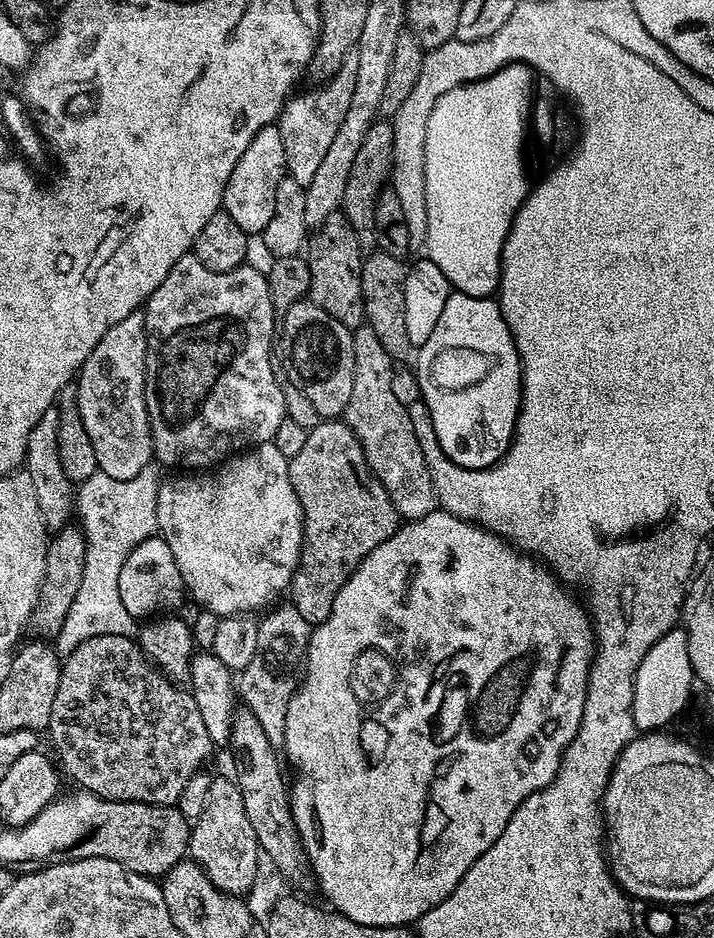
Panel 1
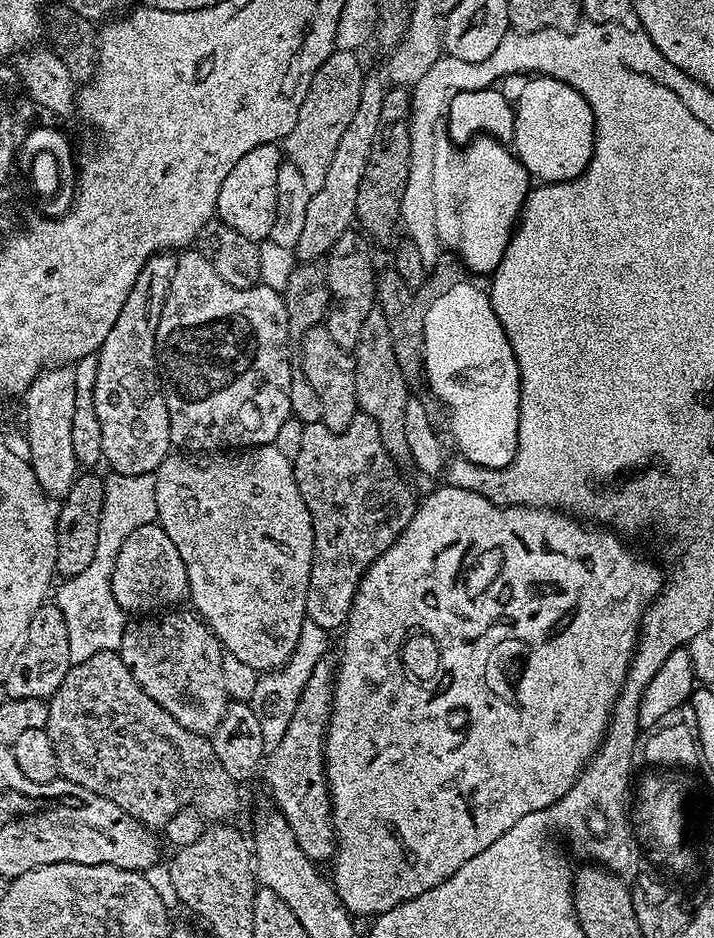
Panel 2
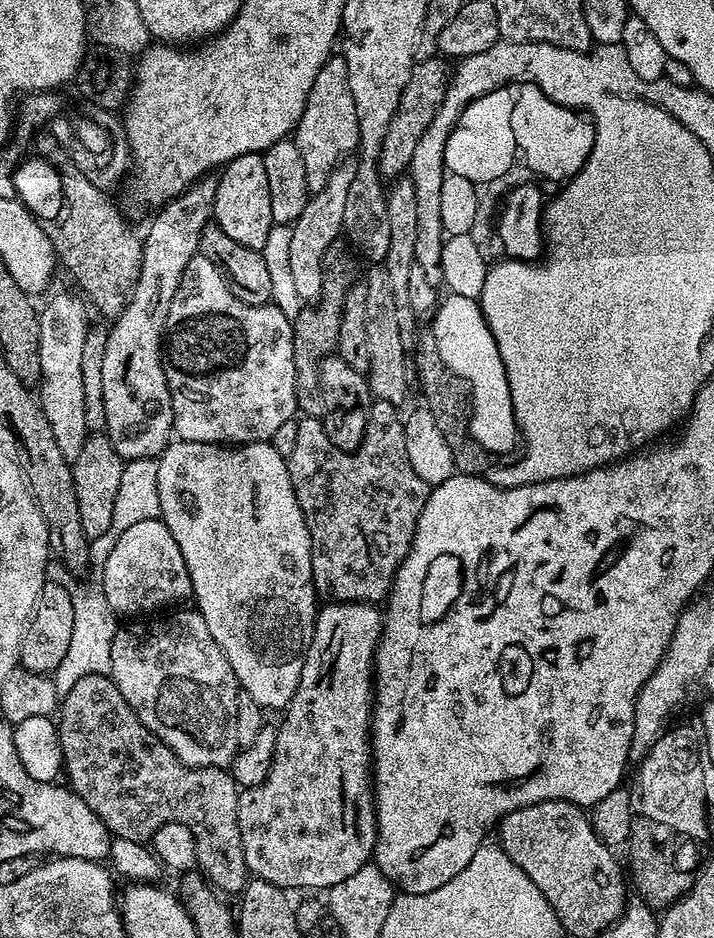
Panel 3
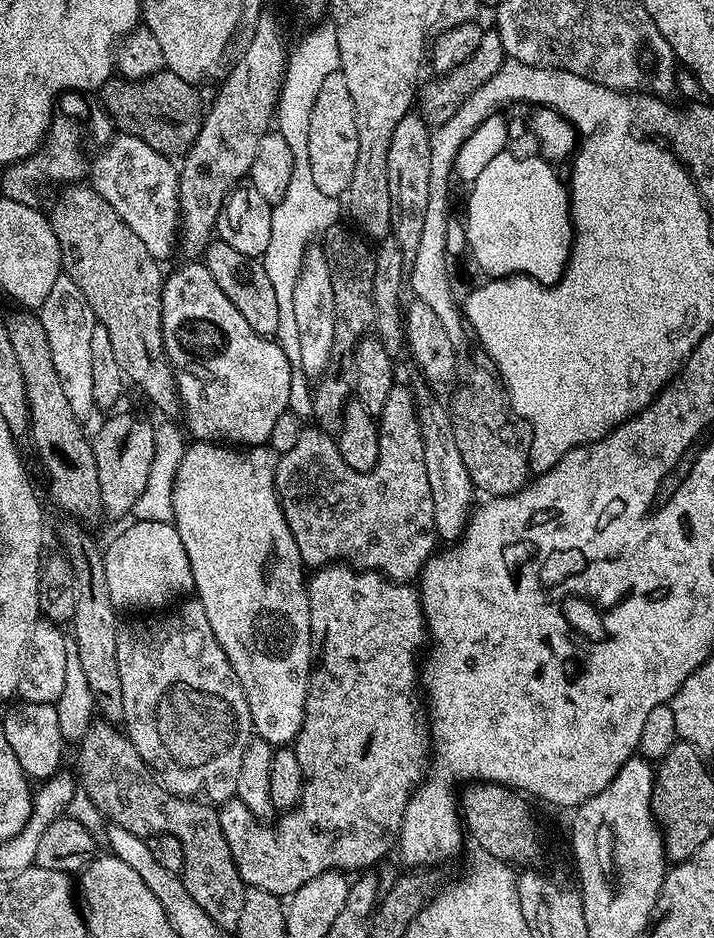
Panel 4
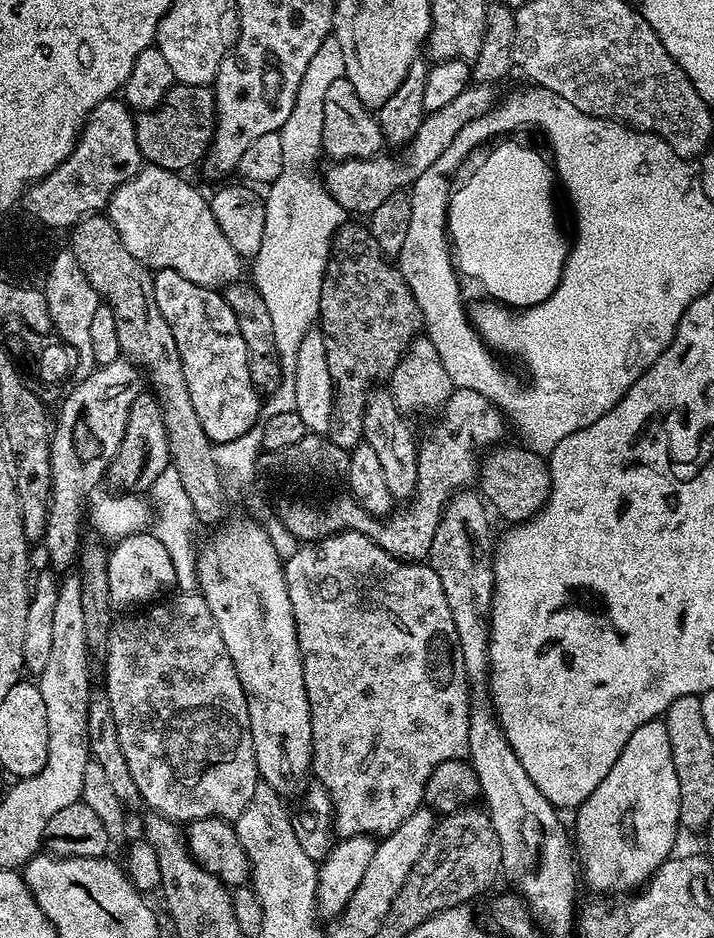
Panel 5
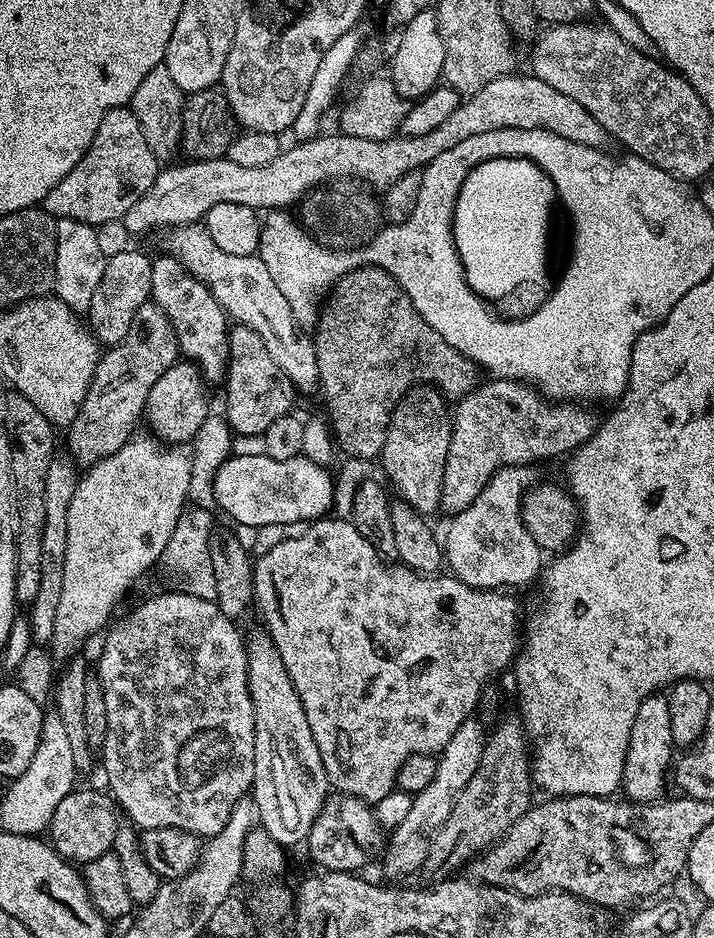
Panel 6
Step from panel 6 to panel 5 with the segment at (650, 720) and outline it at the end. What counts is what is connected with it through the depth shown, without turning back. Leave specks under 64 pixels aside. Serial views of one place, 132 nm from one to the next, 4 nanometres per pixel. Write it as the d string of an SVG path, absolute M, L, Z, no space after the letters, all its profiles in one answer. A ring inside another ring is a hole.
M657 718L648 722L642 722L634 734L626 741L626 746L622 746L622 754L618 754L618 762L610 766L610 774L598 782L598 790L586 798L579 808L575 809L576 832L574 828L574 856L578 861L579 871L582 873L582 880L589 884L596 892L628 892L639 889L641 886L651 880L654 873L659 870L663 864L673 855L672 847L676 844L676 835L682 832L680 826L680 787L678 786L678 774L674 774L674 754L670 750L670 734L666 734L666 726L663 719Z

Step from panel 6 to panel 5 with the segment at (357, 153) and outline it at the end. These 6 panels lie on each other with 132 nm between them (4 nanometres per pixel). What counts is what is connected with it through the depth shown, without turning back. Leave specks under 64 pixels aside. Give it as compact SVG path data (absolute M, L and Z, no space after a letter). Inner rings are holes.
M473 83L454 102L442 106L442 110L434 110L425 115L422 126L414 134L414 138L403 148L397 156L381 154L372 156L369 160L342 160L329 163L328 173L322 176L322 183L332 195L333 205L337 209L345 208L348 212L364 212L371 214L390 198L390 194L407 189L420 175L444 153L450 142L458 135L458 130L466 126L466 122L474 122L474 118L482 118L482 114L492 111L497 103L498 96L495 96L493 85Z

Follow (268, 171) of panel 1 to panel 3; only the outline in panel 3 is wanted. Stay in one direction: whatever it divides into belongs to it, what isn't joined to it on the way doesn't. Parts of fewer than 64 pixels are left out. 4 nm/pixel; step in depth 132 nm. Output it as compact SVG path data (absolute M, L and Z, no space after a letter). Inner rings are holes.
M261 153L242 154L219 169L212 214L217 226L226 230L226 235L234 238L234 242L263 250L274 225L270 214L270 185L266 182L266 162Z

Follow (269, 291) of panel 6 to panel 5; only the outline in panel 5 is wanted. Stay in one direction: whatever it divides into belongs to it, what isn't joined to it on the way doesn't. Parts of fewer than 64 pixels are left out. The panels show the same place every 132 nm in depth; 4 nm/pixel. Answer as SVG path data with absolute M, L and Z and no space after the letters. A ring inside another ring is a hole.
M145 163L134 178L114 190L106 215L118 230L122 246L147 268L178 270L182 278L198 286L223 289L241 279L245 261L218 227L209 197L184 179L181 173Z

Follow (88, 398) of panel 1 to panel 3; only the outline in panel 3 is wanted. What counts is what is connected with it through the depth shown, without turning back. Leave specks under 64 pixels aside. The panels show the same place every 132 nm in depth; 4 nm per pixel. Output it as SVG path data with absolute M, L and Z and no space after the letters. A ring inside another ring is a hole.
M209 174L202 177L201 180L195 180L181 196L176 196L167 204L159 209L160 212L152 220L152 225L148 228L148 233L143 233L142 243L142 270L138 274L138 282L134 286L132 296L128 299L128 304L121 310L120 315L115 317L114 323L108 328L108 337L106 338L106 355L102 362L102 402L106 402L106 426L104 432L108 441L114 446L114 450L118 450L118 454L126 462L129 460L150 460L159 457L160 453L168 447L174 436L172 427L172 399L170 398L170 390L166 382L166 374L164 373L164 358L162 355L162 345L164 343L164 327L166 326L166 314L170 314L170 302L174 302L174 294L178 290L178 282L182 282L182 270L186 270L186 266L190 262L190 258L194 258L200 251L200 239L202 238L202 230L213 219L212 207L214 206L214 198L216 197L217 177Z

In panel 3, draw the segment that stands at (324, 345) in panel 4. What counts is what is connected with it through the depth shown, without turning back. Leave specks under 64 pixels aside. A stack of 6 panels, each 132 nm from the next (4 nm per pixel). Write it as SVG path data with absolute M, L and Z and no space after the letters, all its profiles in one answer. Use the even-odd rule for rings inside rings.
M344 162L337 166L330 174L330 182L326 182L326 186L309 199L306 210L302 210L296 223L291 225L290 271L301 302L316 302L320 299L322 258L326 254L326 246L341 239L346 218L346 198L350 194L350 184L354 182L355 173L355 163Z

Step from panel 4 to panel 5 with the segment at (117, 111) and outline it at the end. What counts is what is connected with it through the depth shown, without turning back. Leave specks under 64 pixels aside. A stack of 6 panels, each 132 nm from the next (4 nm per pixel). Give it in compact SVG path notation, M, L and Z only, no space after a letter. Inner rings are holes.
M173 83L172 89L166 94L164 103L149 112L141 112L135 117L136 137L138 150L147 163L158 166L162 170L170 170L181 174L187 173L187 168L192 168L201 163L208 155L208 148L212 144L212 136L216 132L216 94L206 84L181 84Z

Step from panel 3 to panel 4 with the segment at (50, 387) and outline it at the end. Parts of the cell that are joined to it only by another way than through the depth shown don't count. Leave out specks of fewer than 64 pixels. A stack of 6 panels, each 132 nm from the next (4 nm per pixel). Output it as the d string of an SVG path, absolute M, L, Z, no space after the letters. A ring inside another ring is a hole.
M60 275L53 290L47 295L38 309L38 315L46 334L50 338L50 355L54 358L54 366L58 370L58 378L62 382L62 391L70 402L70 410L81 418L87 418L94 412L94 385L90 371L90 334L94 334L96 315L90 310L90 302L69 276Z

